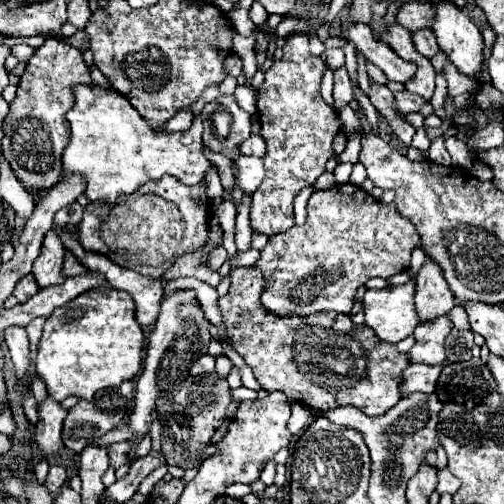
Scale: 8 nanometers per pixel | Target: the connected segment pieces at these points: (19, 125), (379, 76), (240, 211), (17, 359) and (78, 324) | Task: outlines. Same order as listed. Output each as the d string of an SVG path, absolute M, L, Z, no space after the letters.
M45 40L43 46L35 50L31 60L25 66L25 72L21 74L19 86L17 86L17 96L11 102L11 110L3 122L3 156L11 164L13 174L17 180L25 186L27 192L37 192L37 190L49 190L63 178L63 166L61 166L61 156L63 150L67 148L69 142L69 130L67 130L67 120L65 112L71 108L71 86L75 82L91 82L89 78L89 68L83 62L83 56L77 48L69 46L67 42L61 40Z
M368 60L366 62L366 68L367 73L371 81L377 83L377 84L387 84L388 79L386 75L383 73L381 69L379 69L377 66L375 66L373 63L369 62Z
M243 194L241 204L237 206L237 232L235 232L237 252L245 252L245 250L249 250L249 248L251 248L249 208L251 208L251 196L249 196L249 194Z
M9 326L5 332L5 342L11 352L11 360L15 364L15 376L23 378L29 368L29 338L25 328Z
M99 286L95 290L87 290L83 296L75 298L75 302L69 302L63 306L63 310L55 310L55 314L47 318L37 352L37 374L47 384L47 392L59 402L67 396L91 400L97 390L119 386L121 382L131 380L141 372L143 340L143 330L135 320L133 298L123 290Z

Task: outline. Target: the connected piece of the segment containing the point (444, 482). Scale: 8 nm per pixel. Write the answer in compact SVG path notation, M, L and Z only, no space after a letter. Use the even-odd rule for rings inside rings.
M445 466L445 468L439 468L437 470L437 476L439 476L439 484L437 484L437 492L439 494L445 494L445 492L449 492L449 494L455 494L457 490L459 490L459 478L455 478L453 474L451 474L451 470Z

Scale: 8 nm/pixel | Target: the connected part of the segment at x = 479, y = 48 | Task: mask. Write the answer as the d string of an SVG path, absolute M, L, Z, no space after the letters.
M439 2L433 6L435 10L435 22L433 22L433 32L437 36L439 48L447 54L447 58L457 66L457 70L471 78L471 80L479 80L481 72L483 72L483 36L479 32L479 26L467 18L453 2Z

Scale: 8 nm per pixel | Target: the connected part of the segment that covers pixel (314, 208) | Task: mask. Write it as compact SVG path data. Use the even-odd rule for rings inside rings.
M341 184L329 190L313 192L307 204L307 222L303 226L293 226L283 234L271 236L267 246L261 250L261 258L255 264L267 282L267 292L263 292L261 302L267 310L279 316L293 314L295 310L297 314L315 314L321 310L349 314L359 286L373 276L389 278L407 270L411 252L419 246L421 238L415 226L411 226L411 222L407 222L395 210L395 204L383 204L353 184Z

